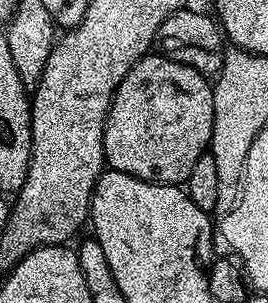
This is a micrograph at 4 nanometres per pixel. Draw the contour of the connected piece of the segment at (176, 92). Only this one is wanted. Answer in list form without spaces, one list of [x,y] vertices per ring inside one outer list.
[[[148,53],[129,69],[115,91],[103,130],[103,158],[113,171],[124,171],[150,183],[186,184],[197,157],[205,154],[215,134],[215,93],[208,76],[166,55]]]

